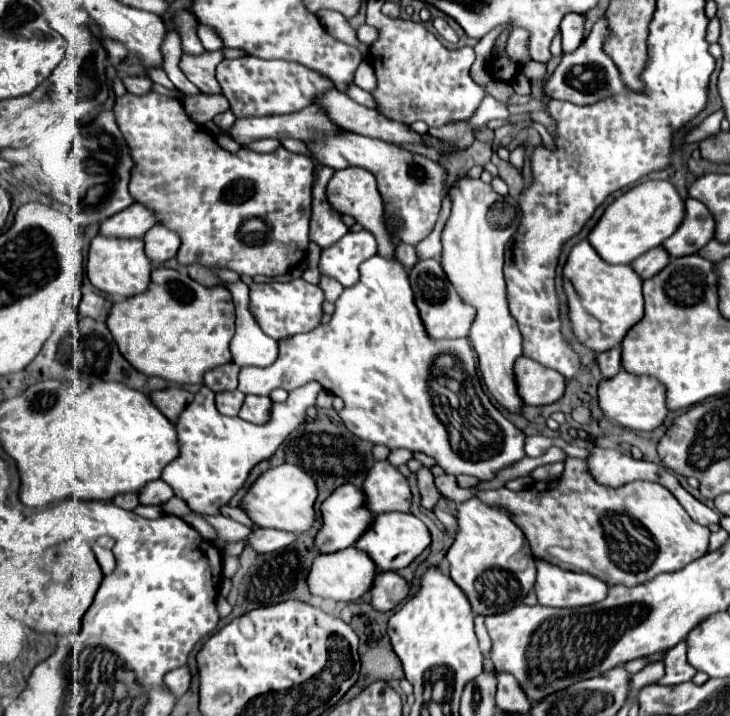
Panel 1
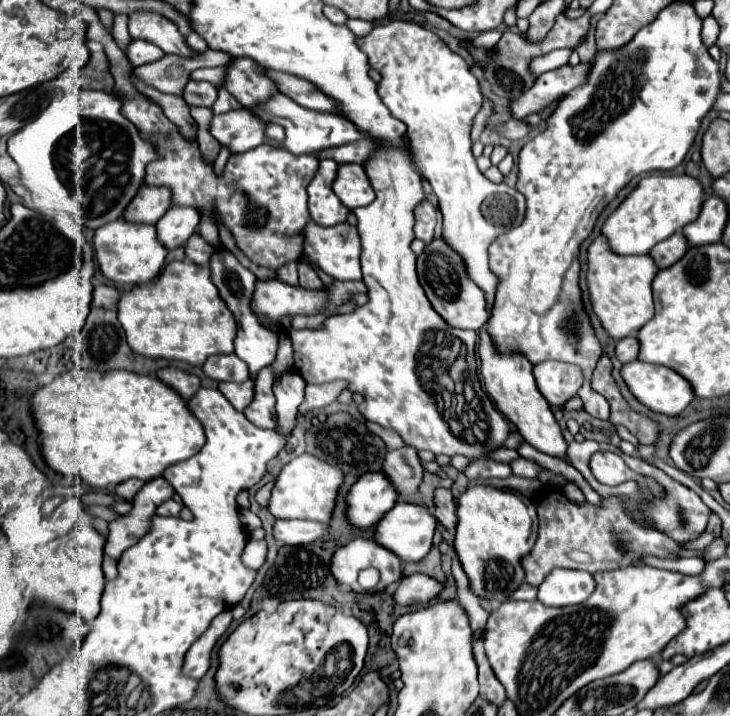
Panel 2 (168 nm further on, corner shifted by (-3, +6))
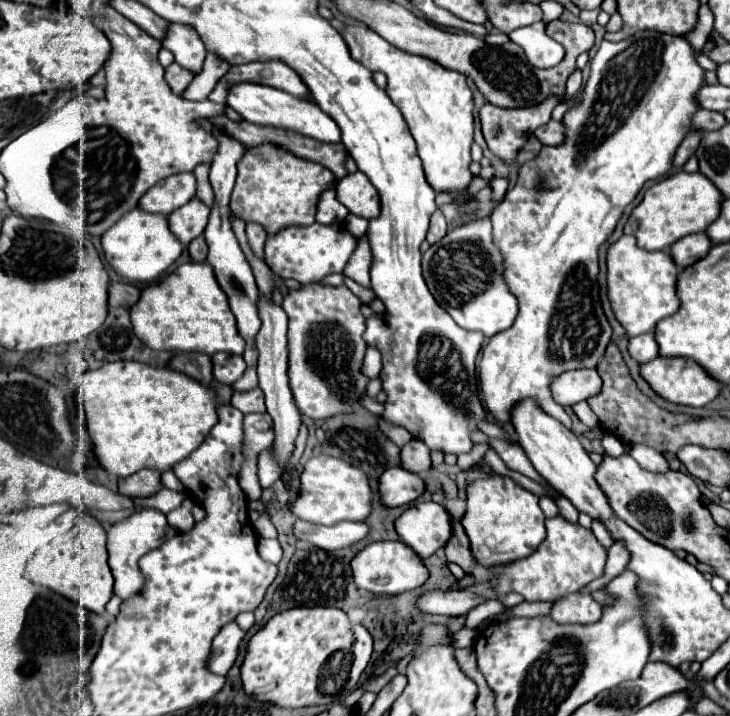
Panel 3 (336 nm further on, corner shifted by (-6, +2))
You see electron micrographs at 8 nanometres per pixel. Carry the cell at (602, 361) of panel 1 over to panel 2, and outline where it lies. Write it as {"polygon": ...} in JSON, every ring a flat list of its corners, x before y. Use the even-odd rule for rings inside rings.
{"polygon":[[628,335,616,343,616,357,622,363,630,363,638,357,638,347,640,347,640,343,638,343,636,335]]}

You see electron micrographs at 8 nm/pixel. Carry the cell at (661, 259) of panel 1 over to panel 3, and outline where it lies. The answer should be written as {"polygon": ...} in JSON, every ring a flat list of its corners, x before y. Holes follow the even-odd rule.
{"polygon":[[695,233,691,237,683,237,683,241,675,241,675,245,671,245,669,253,671,253,675,265,679,269,685,269,687,265,703,259,709,249,711,249,709,237,705,233]]}

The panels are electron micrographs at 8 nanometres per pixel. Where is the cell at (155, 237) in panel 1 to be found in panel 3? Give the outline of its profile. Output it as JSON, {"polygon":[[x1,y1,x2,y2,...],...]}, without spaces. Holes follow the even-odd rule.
{"polygon":[[197,197,191,199,187,205,175,209,171,215,167,215,169,229,175,233,179,243,187,247,195,237,199,237,207,225,209,207,201,203]]}

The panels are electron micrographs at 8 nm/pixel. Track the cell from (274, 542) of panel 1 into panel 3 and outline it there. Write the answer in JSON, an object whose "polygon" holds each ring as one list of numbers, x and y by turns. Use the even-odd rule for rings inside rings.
{"polygon":[[297,521,295,527,295,537,299,541,311,543,319,549,327,549,327,551,335,551,335,549,343,549,349,547,353,543,357,543,359,539,363,539,367,535,367,525,365,523,339,523,339,525,315,525,315,523,305,523,305,521]]}

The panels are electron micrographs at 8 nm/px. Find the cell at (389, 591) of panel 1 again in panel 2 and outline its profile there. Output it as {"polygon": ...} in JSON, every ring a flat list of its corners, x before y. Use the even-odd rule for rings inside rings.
{"polygon":[[410,575,402,577,400,585,394,593,394,601,400,605,414,605,414,603,430,603,442,593,444,585,428,575]]}

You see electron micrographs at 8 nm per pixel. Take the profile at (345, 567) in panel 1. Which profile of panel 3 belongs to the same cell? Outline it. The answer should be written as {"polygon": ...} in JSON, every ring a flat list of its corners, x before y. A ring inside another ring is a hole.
{"polygon":[[379,541,379,543,369,543,363,551,359,551,351,559,351,573,357,589,365,589,371,593,387,593,387,595,397,595,411,591,427,581,427,567,423,565,421,557,417,557,411,549,407,549,401,541],[375,579,387,579,387,585,375,585]]}

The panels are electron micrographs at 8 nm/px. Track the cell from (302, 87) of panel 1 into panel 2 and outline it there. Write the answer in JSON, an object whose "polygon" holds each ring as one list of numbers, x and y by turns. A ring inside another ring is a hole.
{"polygon":[[232,59,224,89,228,89,242,103,242,107,254,107,278,91,276,83,270,77,264,77,264,71,266,69,256,65,252,59]]}

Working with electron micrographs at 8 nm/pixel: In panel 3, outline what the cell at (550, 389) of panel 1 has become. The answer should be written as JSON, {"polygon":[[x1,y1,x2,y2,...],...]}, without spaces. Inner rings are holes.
{"polygon":[[595,369,567,371,555,377,555,381,551,383,551,395,563,407,585,401,595,393,599,393,599,389,601,389,601,379]]}

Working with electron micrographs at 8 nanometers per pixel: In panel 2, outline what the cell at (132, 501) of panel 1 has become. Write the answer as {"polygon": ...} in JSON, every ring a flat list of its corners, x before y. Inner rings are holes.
{"polygon":[[128,479,128,481,120,483,120,485,116,485,116,495,124,497,126,501,132,501,134,495,140,491,142,485,144,485,144,483,142,483,140,479]]}

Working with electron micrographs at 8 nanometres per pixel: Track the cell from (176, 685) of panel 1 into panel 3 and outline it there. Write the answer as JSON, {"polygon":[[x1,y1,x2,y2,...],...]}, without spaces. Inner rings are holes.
{"polygon":[[235,621,223,625,211,643,211,653,209,653,209,661,207,661,209,671,213,671,215,675,225,675,231,669,231,665,235,663,237,649,239,649,239,643,243,637,245,637,245,631,239,629,239,625,235,625]]}

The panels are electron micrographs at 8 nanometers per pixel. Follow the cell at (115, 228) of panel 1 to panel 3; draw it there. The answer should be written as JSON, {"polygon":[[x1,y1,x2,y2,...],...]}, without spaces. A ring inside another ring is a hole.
{"polygon":[[179,173,165,177,157,185,153,185,139,201,139,209,147,213,169,215,177,207,183,207,195,195,195,175,193,173]]}

